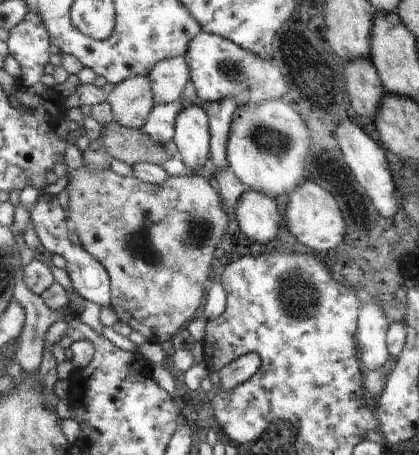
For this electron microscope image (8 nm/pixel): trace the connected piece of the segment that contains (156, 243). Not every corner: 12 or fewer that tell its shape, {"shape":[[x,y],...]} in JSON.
{"shape":[[71,169],[70,228],[147,341],[200,314],[235,228],[207,173]]}

